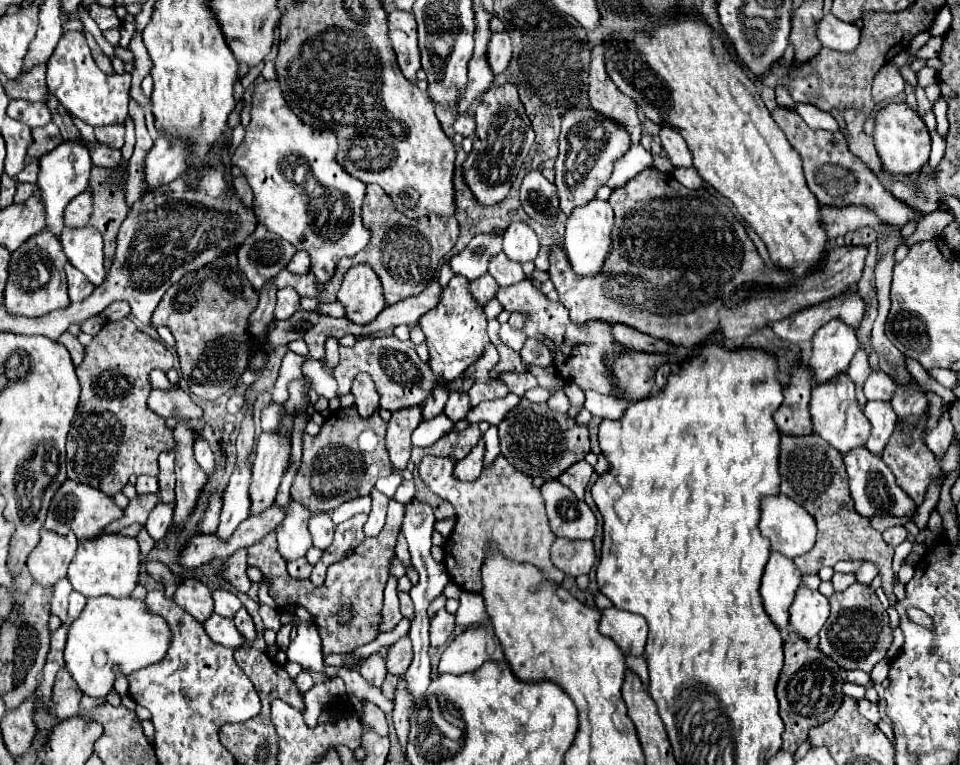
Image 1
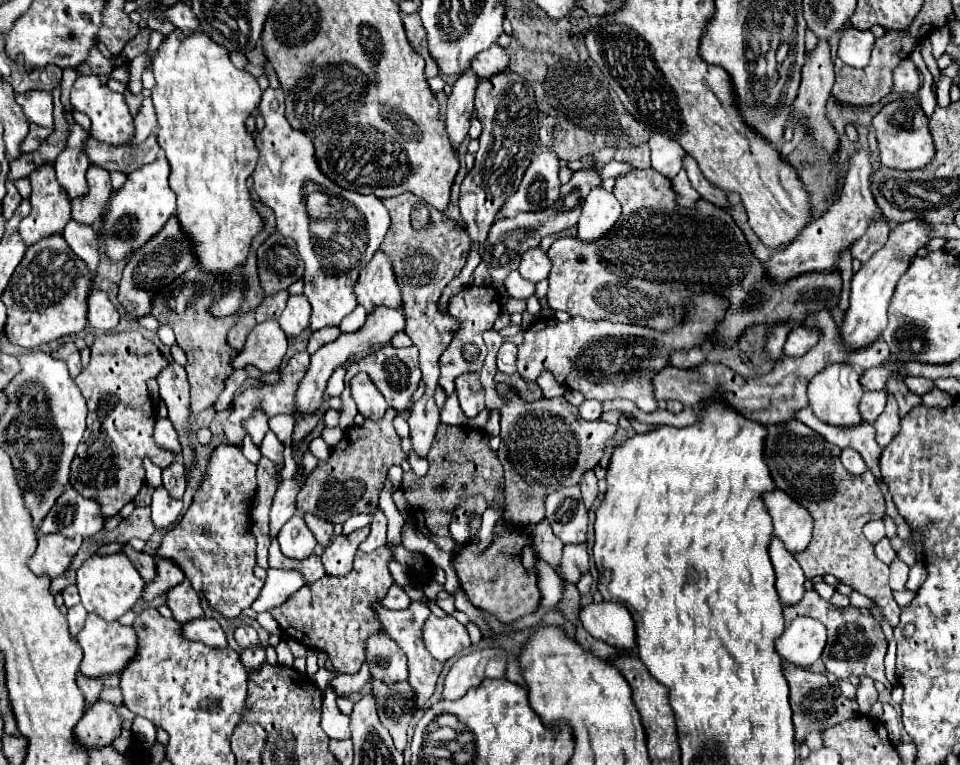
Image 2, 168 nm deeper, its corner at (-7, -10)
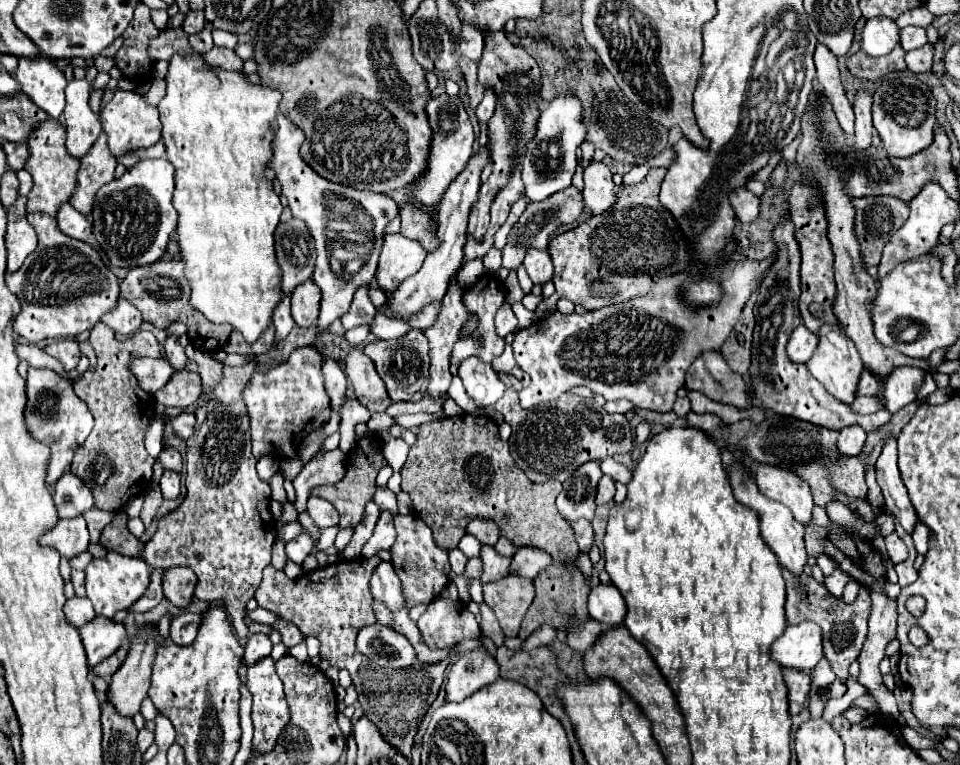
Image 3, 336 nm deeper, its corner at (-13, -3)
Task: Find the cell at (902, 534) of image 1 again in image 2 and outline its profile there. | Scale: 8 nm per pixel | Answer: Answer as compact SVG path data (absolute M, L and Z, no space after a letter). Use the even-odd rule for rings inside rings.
M885 537L885 539L881 539L877 545L875 545L875 555L883 561L883 563L887 563L887 565L891 565L891 561L895 559L895 549L889 545L889 539Z

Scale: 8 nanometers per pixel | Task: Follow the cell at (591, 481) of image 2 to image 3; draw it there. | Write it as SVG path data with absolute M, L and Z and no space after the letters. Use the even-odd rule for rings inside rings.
M603 474L599 484L597 484L597 504L605 504L605 502L611 502L615 496L615 482L611 476Z

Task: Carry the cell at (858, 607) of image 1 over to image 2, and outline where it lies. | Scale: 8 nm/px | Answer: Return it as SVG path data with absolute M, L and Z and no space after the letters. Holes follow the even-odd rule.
M805 591L803 599L795 605L783 605L783 617L785 621L793 621L795 617L813 617L819 619L827 627L827 645L823 649L823 663L827 673L831 673L837 679L847 679L851 675L867 675L875 681L887 683L883 659L887 653L887 641L883 637L883 631L879 623L869 615L869 609L857 609L857 607L845 607L839 609L831 605L829 601L821 599L817 591Z

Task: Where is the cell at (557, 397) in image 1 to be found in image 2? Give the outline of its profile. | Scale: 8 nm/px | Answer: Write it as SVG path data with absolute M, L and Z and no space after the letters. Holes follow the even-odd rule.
M585 401L585 403L579 407L579 411L581 411L581 417L583 417L583 419L595 421L595 419L599 419L601 413L603 413L603 403L601 403L601 401Z

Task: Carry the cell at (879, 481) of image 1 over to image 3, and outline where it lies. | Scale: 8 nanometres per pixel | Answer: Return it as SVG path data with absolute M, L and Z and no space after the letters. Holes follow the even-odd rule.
M849 426L849 428L843 428L839 432L839 438L851 438L851 454L859 454L865 446L867 434L859 426Z

